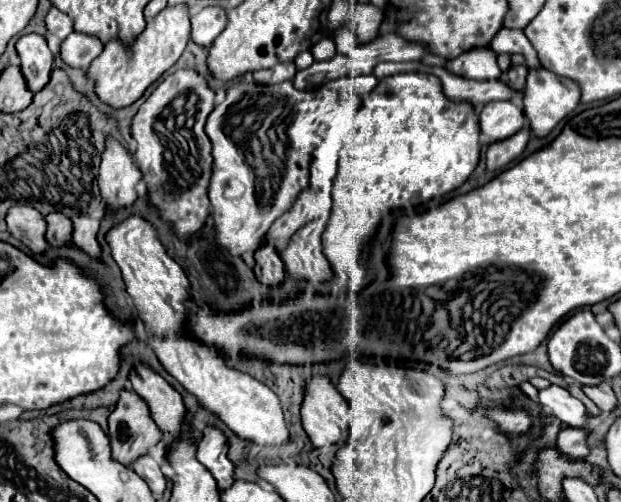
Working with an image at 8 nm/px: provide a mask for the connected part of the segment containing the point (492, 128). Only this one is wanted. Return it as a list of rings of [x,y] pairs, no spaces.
[[[511,100],[485,104],[479,112],[479,130],[487,136],[487,142],[501,142],[513,134],[517,134],[527,124],[523,110]]]

